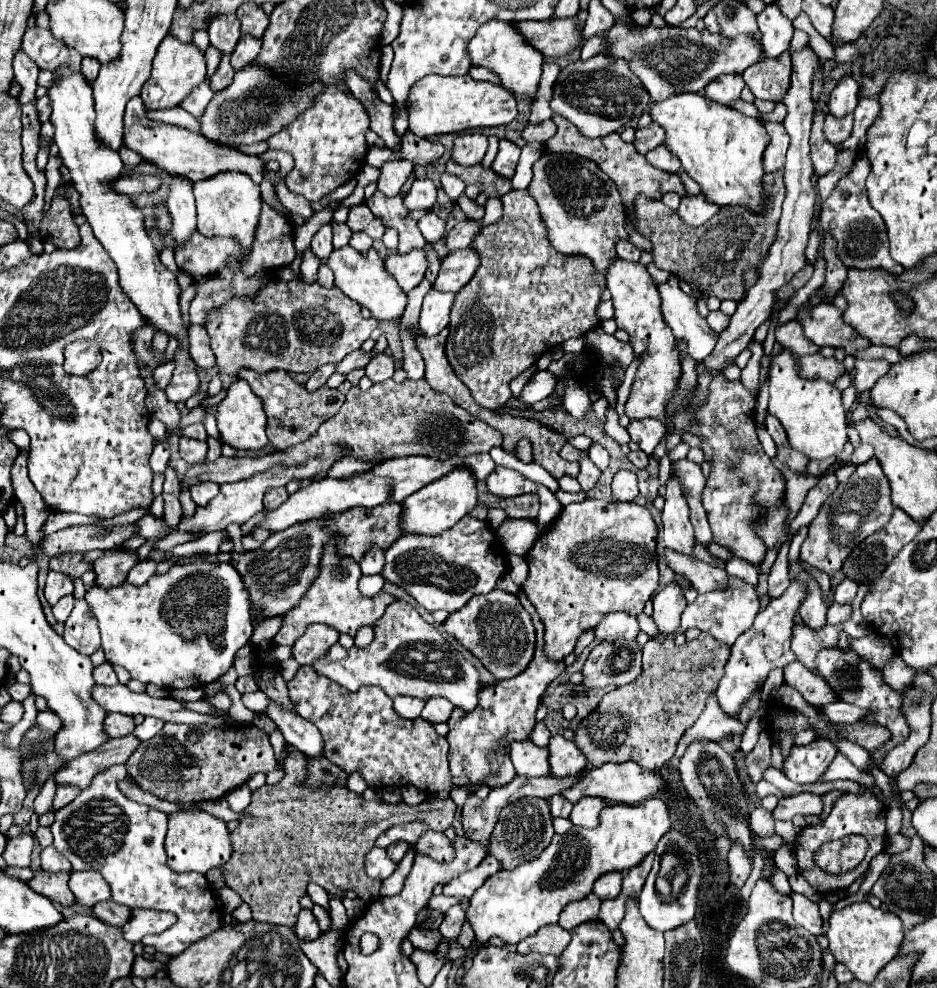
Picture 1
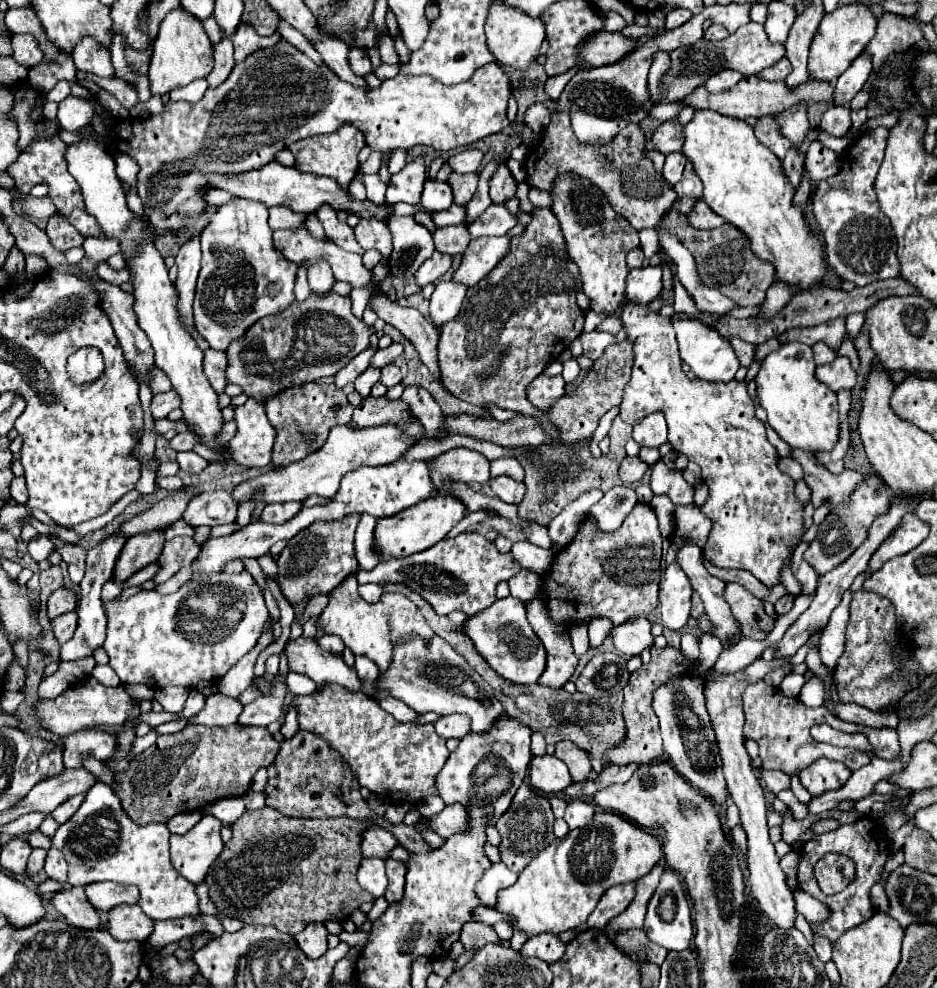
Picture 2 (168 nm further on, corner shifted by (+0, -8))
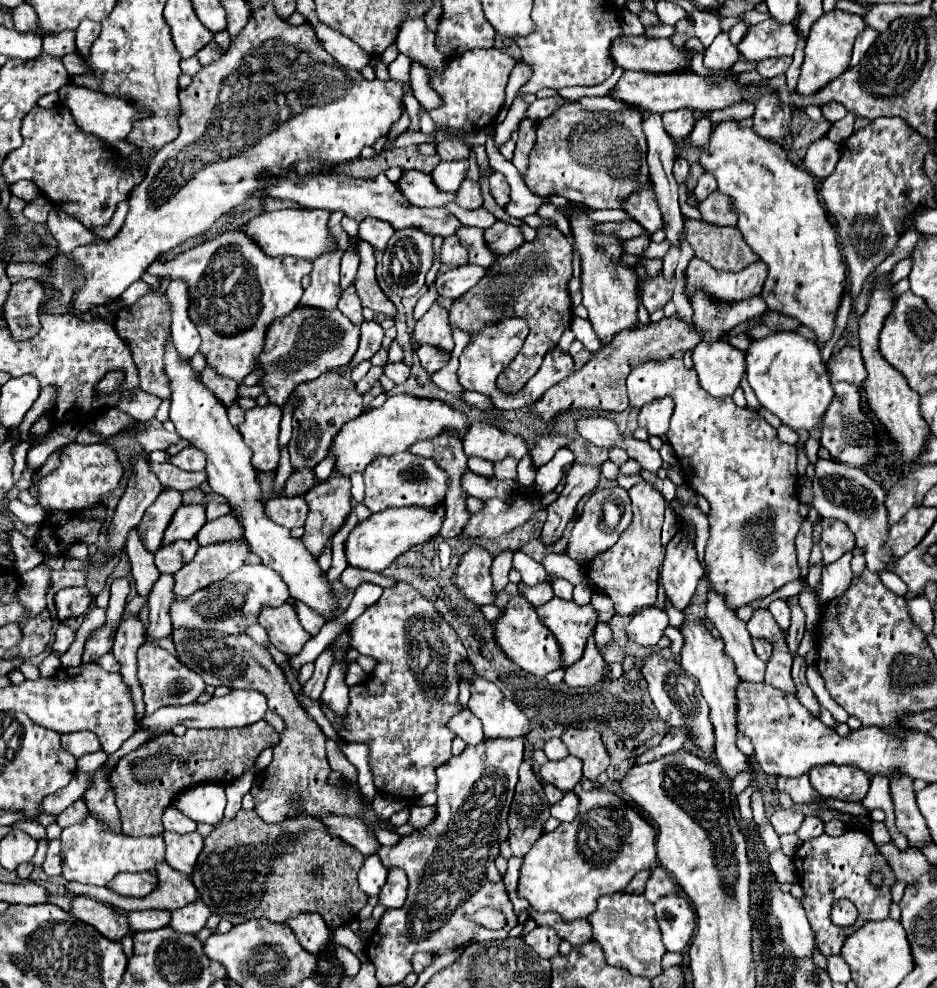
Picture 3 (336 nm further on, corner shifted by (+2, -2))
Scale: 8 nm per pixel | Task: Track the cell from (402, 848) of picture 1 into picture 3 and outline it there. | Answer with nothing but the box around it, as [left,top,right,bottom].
[380,868,408,908]

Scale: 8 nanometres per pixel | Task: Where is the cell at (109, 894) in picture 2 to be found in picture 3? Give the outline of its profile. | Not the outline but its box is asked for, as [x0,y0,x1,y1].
[108,872,158,898]

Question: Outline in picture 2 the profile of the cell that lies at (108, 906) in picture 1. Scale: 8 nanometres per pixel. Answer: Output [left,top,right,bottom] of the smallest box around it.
[106,904,154,942]

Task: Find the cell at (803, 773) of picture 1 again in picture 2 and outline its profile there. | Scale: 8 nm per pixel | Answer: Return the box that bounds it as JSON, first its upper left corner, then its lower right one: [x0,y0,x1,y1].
[800,758,850,796]

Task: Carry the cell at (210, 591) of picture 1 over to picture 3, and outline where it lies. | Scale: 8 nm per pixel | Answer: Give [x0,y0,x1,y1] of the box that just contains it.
[170,564,290,632]

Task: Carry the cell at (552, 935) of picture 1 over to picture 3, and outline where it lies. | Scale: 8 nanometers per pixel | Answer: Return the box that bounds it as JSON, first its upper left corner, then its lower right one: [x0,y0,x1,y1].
[524,926,560,958]

